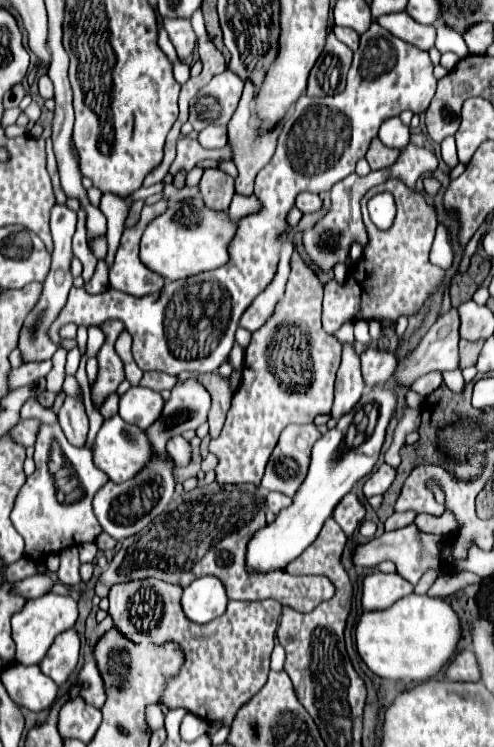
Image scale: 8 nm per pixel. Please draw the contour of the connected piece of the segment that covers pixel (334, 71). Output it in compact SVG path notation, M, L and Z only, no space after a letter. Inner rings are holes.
M332 32L326 48L314 64L308 78L308 96L332 96L344 90L346 74L352 62L352 50L344 46Z

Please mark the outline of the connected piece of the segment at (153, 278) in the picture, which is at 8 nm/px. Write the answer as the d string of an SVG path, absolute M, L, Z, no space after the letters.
M158 200L152 206L144 206L138 226L134 226L134 230L124 230L120 246L114 256L114 263L109 270L110 288L122 290L132 296L146 296L164 286L162 276L154 274L152 270L146 270L146 266L140 264L138 242L140 242L142 230L146 228L146 222L150 222L150 218L156 218L158 214L162 214L162 210L166 210L166 208L168 208L166 200Z

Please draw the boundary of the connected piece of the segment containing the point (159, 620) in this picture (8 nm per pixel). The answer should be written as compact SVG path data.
M146 578L146 580L136 580L136 582L126 582L126 584L116 584L110 590L110 610L108 614L112 616L114 628L128 638L134 644L150 644L162 646L164 642L176 642L182 652L184 652L184 664L180 672L174 678L166 680L166 688L162 692L160 704L174 710L174 708L184 708L190 714L208 720L210 722L220 722L222 726L232 726L232 720L236 712L250 702L250 698L260 692L260 688L266 684L268 672L270 672L270 654L274 648L274 634L278 628L278 618L282 612L282 604L274 600L262 600L262 602L230 602L222 618L208 622L206 626L198 626L194 622L186 622L186 616L182 614L180 608L180 586L156 580L156 578Z

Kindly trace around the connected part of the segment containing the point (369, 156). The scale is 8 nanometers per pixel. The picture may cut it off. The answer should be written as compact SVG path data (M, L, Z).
M374 138L366 152L366 160L372 170L382 170L382 168L390 168L398 160L400 152L402 152L400 148L388 148L380 142L380 138Z

